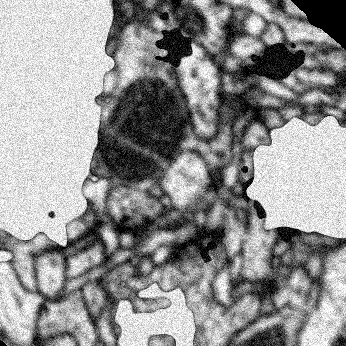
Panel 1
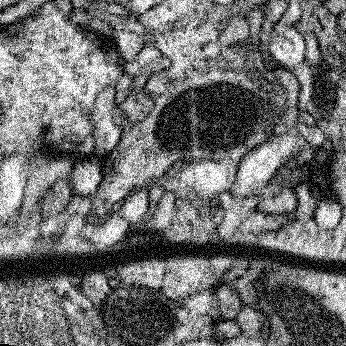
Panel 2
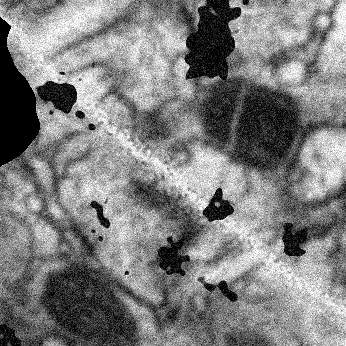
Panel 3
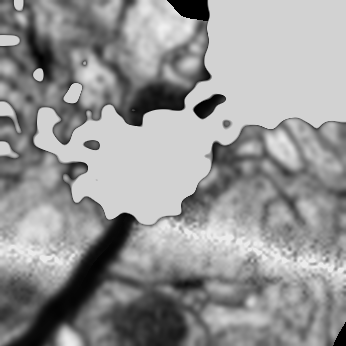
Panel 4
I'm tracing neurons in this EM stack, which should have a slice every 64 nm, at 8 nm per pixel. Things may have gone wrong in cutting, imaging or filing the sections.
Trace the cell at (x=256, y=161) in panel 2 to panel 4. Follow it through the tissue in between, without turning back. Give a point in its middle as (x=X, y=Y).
(x=98, y=92)

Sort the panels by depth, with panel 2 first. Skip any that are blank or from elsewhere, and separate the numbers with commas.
2, 1, 3, 4

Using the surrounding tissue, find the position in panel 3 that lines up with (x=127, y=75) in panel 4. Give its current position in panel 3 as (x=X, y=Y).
(x=314, y=120)

